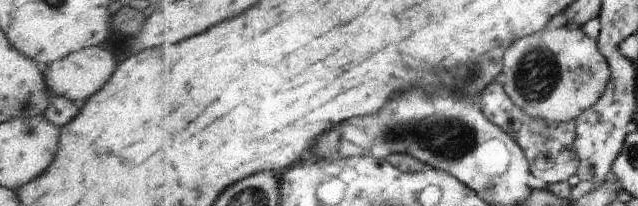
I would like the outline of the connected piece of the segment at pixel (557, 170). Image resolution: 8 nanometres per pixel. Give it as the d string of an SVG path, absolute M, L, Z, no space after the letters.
M503 81L493 82L482 94L481 103L484 112L495 124L502 126L511 136L519 141L526 149L530 163L536 176L548 185L569 182L579 172L581 159L577 152L576 140L578 139L577 121L563 124L551 124L547 120L536 119L531 113L525 112L519 104L515 103L507 94Z

